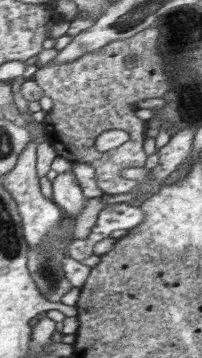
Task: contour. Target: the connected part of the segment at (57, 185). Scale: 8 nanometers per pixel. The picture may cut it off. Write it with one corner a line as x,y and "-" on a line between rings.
66,171
57,176
52,181
53,193
50,199
64,212
64,217
72,220
80,215
86,206
82,187
77,181
77,176
73,171

